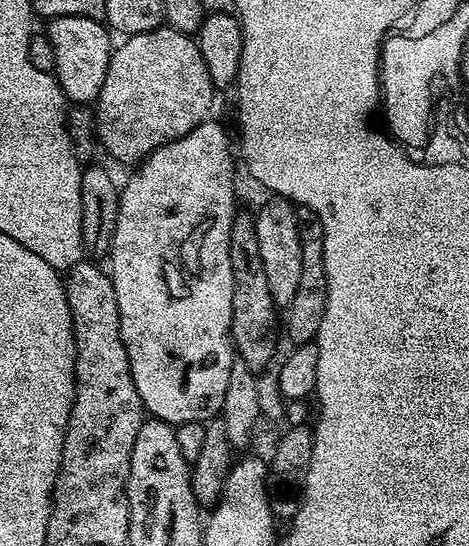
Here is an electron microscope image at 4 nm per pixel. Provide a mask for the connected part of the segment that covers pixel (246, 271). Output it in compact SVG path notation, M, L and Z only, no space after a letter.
M237 211L230 230L230 270L234 270L234 302L232 303L232 346L239 361L244 362L250 371L262 373L264 367L276 356L276 312L274 294L266 283L266 270L262 266L262 254L258 251L258 234L253 213Z

